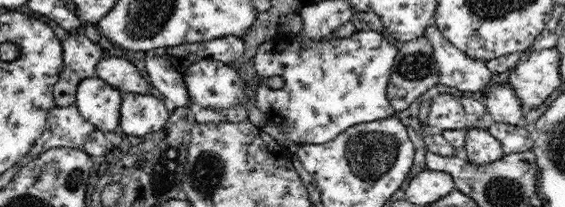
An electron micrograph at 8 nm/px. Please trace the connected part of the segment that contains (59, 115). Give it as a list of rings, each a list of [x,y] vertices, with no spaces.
[[[77,105],[54,106],[49,110],[45,131],[23,157],[21,164],[29,163],[40,153],[53,148],[81,149],[94,129]]]

